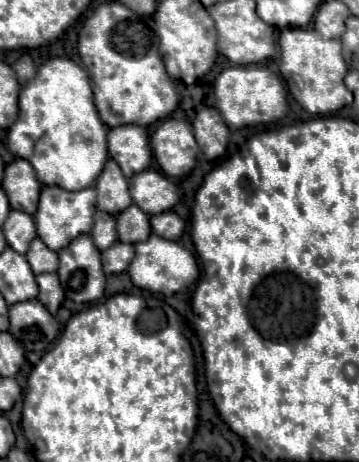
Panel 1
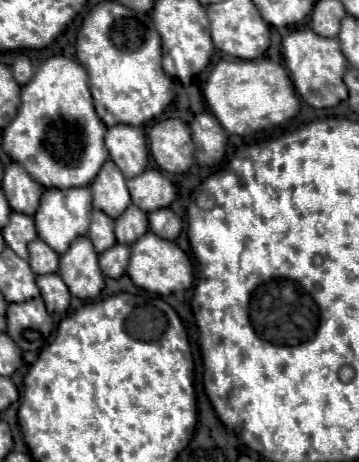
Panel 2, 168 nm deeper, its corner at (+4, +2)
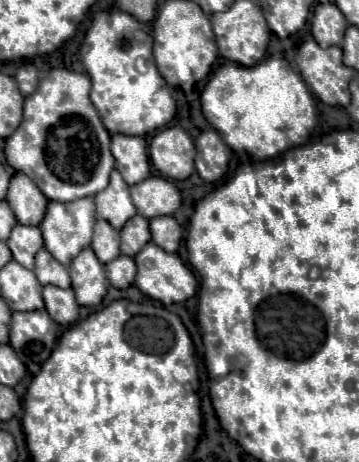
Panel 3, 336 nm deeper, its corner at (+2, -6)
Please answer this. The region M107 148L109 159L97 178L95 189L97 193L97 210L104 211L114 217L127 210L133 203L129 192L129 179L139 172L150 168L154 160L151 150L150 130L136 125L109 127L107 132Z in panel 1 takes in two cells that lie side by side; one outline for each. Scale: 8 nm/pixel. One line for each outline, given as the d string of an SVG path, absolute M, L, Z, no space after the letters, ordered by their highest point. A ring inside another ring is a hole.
M136 125L109 127L107 132L109 157L117 162L125 178L130 179L150 168L154 160L150 130Z
M111 157L97 178L95 189L97 210L114 217L127 210L133 203L129 192L129 179L125 178L120 166L117 166L117 162Z

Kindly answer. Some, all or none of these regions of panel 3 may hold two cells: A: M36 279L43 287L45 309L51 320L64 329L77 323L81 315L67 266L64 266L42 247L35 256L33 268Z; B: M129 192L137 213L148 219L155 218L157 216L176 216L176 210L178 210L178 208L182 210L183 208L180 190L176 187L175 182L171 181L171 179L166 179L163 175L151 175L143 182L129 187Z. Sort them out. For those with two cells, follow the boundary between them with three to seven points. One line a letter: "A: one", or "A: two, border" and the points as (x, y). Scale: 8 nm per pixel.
A: two, border (42, 286), (52, 284), (60, 287), (70, 287)
B: one

